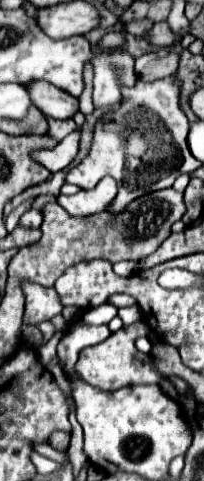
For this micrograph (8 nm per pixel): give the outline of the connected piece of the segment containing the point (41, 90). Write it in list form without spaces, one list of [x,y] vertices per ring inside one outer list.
[[[28,84],[34,106],[46,116],[56,120],[68,120],[78,112],[78,98],[54,88],[52,84]]]

